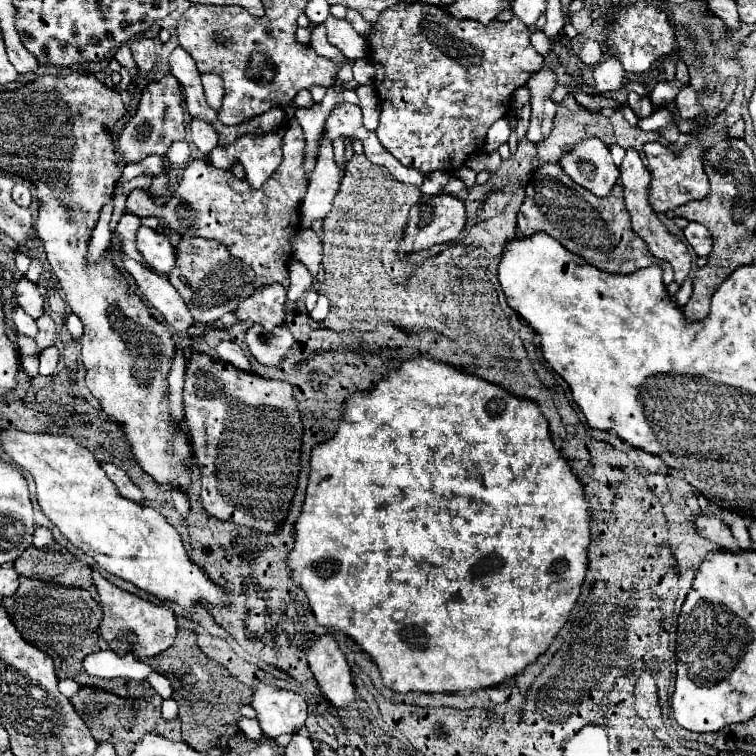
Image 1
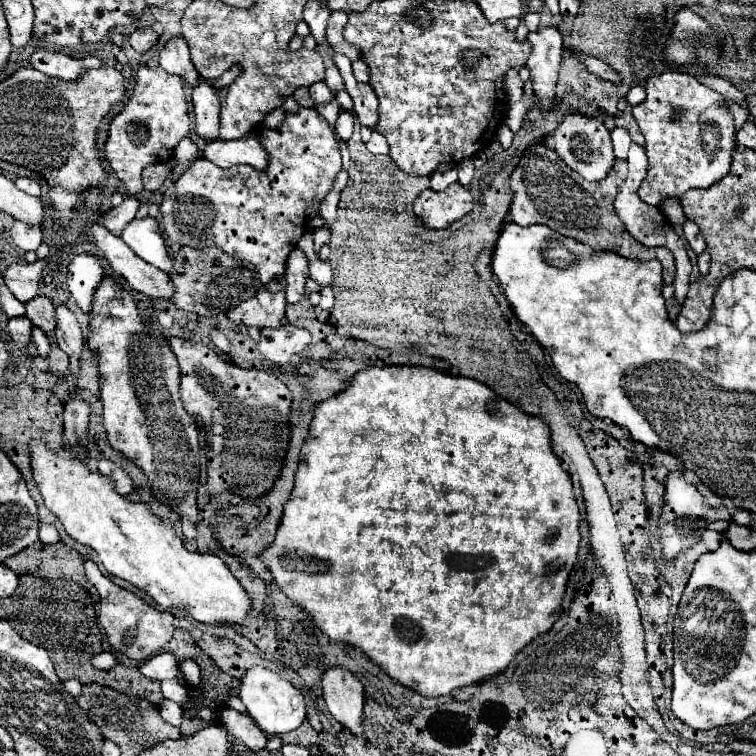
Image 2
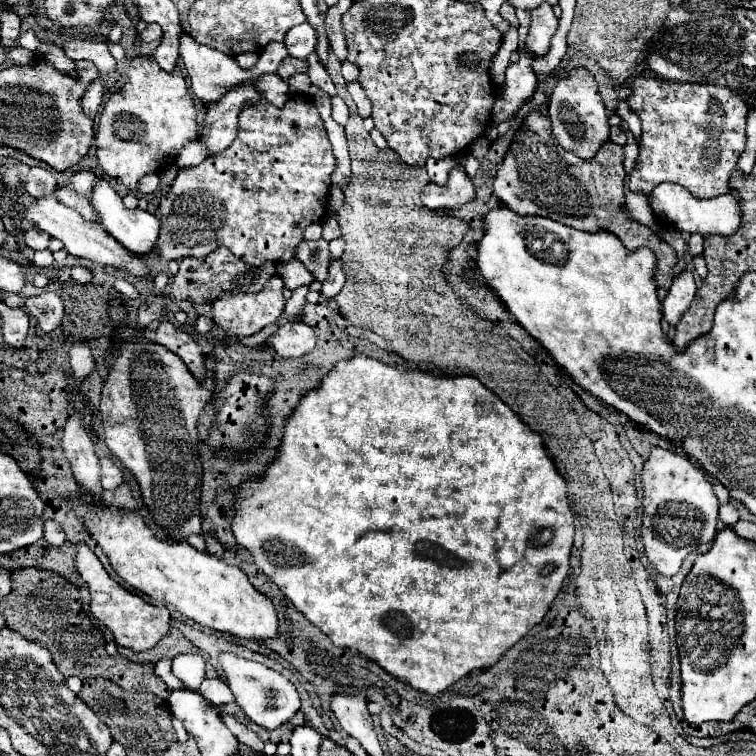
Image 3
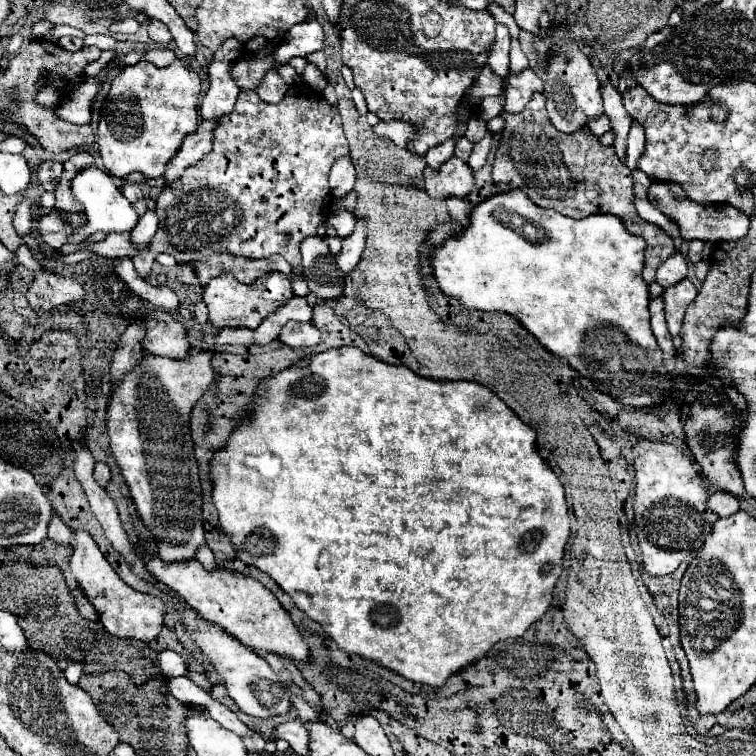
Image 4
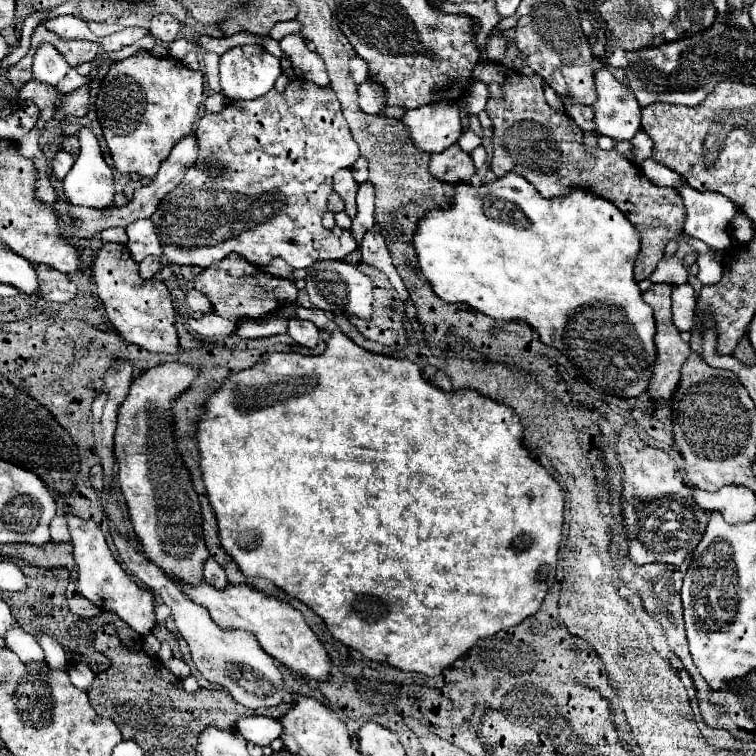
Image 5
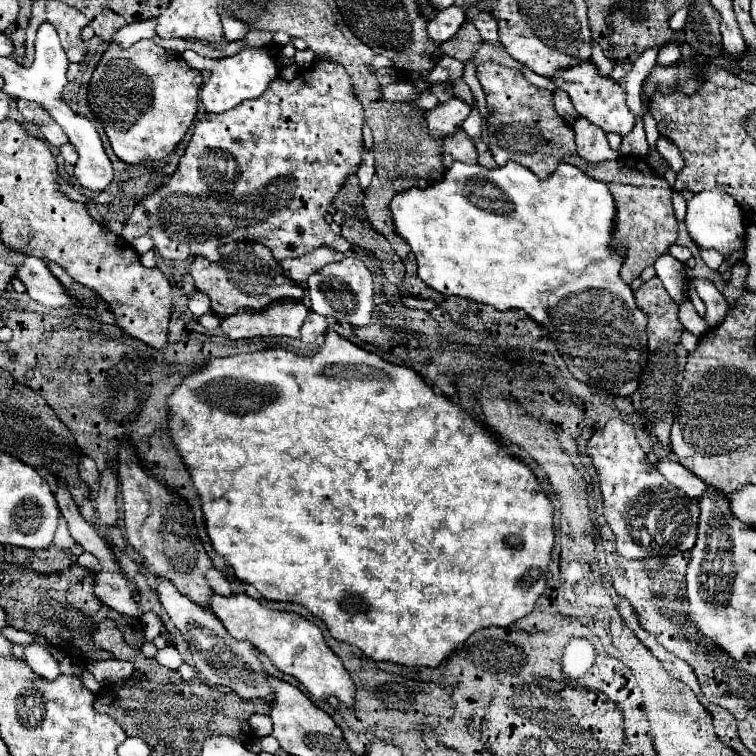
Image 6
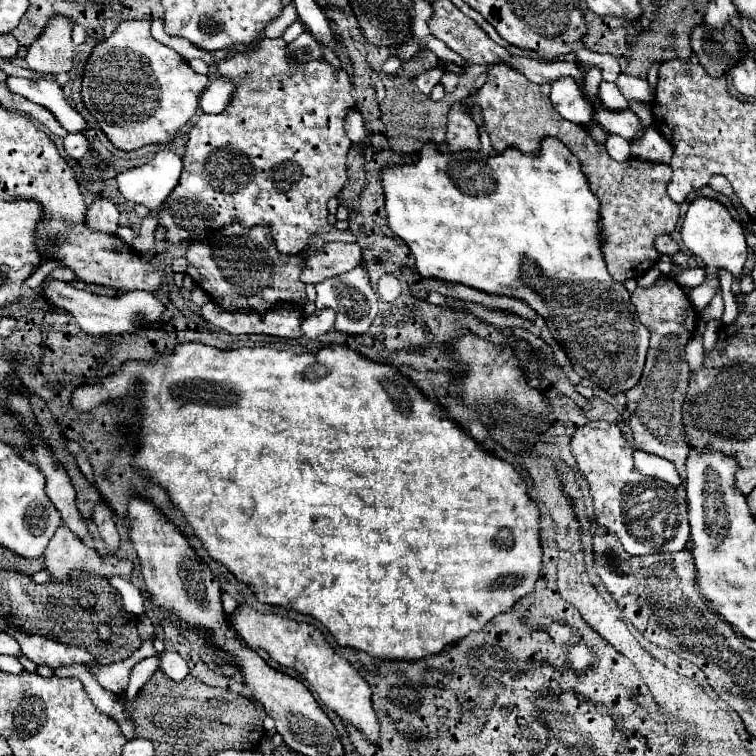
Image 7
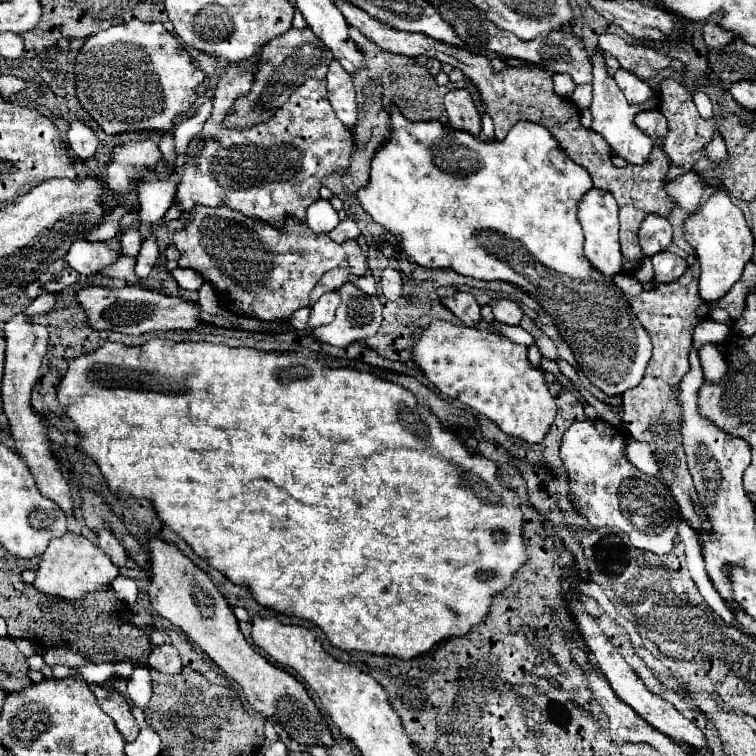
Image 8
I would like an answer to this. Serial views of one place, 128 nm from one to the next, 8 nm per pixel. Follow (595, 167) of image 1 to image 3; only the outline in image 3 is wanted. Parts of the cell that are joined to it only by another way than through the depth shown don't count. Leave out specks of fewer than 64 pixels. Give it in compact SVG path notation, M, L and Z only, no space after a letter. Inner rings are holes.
M574 68L568 76L558 80L548 102L548 118L560 146L566 150L574 150L574 154L578 154L580 158L592 158L598 146L608 140L608 112L600 98L598 84L592 72L586 68Z

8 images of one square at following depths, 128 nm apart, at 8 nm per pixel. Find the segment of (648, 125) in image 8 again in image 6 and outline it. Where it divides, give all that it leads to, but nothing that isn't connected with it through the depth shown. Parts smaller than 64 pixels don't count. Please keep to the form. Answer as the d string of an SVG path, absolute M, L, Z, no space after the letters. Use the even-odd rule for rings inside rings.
M590 60L580 62L578 66L570 66L570 68L558 70L550 78L550 82L554 82L556 88L568 92L576 112L580 116L584 116L586 120L590 120L592 124L600 126L604 132L616 132L620 136L626 136L634 128L634 116L632 116L632 112L626 106L624 88L618 82L614 82L612 78L600 76Z

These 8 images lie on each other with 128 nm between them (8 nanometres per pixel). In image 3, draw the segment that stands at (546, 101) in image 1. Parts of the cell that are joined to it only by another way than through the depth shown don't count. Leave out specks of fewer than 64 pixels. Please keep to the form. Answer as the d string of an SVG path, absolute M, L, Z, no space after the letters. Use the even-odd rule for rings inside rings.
M546 2L526 12L530 14L530 30L526 44L534 54L546 54L550 48L550 38L558 28L558 18L554 16L552 6L548 6Z

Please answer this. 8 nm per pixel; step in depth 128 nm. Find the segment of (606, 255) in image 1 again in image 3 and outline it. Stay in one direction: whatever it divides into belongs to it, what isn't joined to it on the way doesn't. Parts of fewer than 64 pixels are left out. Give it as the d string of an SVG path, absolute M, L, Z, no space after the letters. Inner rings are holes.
M532 110L526 114L524 124L528 128L518 128L518 132L514 134L512 144L508 146L508 152L504 156L504 160L498 164L498 172L494 178L494 194L512 210L516 210L518 214L538 214L538 216L548 216L548 218L556 218L556 222L568 224L576 230L598 230L598 228L606 228L606 230L614 230L614 234L618 234L618 238L622 240L622 244L628 250L646 246L656 254L656 284L668 288L672 282L672 266L676 264L678 256L672 250L670 244L666 244L662 238L658 238L648 226L630 220L628 214L624 212L624 186L626 186L626 172L622 166L622 146L614 144L614 142L604 142L594 158L580 158L570 150L564 150L556 140L554 134L550 130L550 120L540 112L540 110Z

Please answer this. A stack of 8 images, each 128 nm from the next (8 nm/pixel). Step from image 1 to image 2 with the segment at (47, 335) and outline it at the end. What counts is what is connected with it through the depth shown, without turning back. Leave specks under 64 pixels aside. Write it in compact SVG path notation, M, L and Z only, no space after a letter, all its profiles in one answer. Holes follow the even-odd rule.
M36 296L26 302L26 316L32 320L34 326L44 330L46 334L56 326L56 308L54 302L46 296Z

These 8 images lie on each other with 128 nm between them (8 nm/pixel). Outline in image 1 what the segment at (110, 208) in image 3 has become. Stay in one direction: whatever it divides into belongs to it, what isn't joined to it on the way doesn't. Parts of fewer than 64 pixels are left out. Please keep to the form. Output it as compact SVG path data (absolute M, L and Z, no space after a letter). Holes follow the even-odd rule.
M148 226L144 228L138 230L138 236L136 236L138 252L142 254L142 258L148 262L152 270L168 274L174 266L174 248L170 240L164 234L156 232L154 228L148 228Z

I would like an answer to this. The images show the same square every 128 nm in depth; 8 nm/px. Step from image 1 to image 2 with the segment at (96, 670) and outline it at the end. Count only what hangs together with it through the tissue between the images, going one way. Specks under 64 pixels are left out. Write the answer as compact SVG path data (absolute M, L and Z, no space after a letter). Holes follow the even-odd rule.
M102 652L102 654L98 654L98 656L92 658L92 664L94 664L96 668L110 670L110 668L116 664L116 658L112 656L112 652ZM170 652L156 654L140 666L140 672L150 680L158 680L158 682L170 680L176 676L176 658Z

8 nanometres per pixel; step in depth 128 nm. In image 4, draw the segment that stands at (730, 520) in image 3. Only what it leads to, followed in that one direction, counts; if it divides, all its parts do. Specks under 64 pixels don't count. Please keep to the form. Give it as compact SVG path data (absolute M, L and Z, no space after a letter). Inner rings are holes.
M724 490L722 492L716 492L716 494L710 494L710 498L706 500L706 504L720 518L728 518L728 516L740 512L740 500L734 494L724 492Z

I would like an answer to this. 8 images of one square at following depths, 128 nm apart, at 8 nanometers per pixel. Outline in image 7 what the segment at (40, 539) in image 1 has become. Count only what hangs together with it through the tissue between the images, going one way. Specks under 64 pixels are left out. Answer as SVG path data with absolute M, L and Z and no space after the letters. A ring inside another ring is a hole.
M60 526L56 530L56 534L52 536L46 552L44 552L44 564L46 564L46 572L50 574L50 582L54 584L66 584L72 582L76 576L100 576L100 578L108 578L108 576L122 576L122 578L130 578L134 566L128 560L122 560L118 556L112 554L98 554L96 550L88 548L72 530L68 530L66 526Z

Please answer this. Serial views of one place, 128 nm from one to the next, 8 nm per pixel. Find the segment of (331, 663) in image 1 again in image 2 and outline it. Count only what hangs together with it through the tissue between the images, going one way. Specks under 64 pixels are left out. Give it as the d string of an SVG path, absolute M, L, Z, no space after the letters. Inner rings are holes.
M330 668L322 676L322 690L326 706L334 720L338 720L354 736L362 738L364 734L362 710L366 698L360 680L342 668Z

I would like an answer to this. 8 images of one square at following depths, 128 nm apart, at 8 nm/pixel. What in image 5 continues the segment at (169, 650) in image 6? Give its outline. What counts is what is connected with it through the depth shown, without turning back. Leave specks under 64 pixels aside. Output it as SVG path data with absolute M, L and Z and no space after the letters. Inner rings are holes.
M170 658L170 672L174 674L174 676L178 676L178 678L186 678L188 674L190 674L190 668L188 668L188 664L184 662L184 660L180 660L180 658Z

